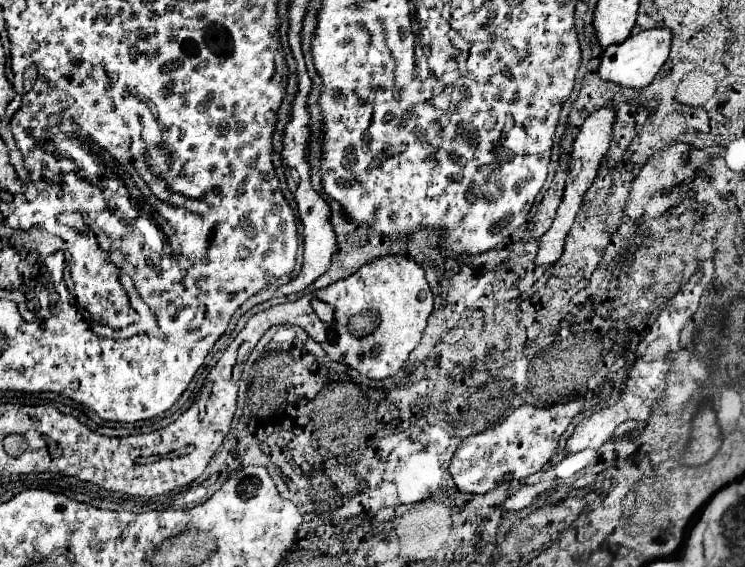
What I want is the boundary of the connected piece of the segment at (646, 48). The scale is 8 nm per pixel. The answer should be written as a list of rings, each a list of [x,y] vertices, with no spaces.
[[[665,28],[643,30],[635,36],[629,36],[623,44],[615,44],[615,46],[607,48],[601,56],[597,74],[599,74],[599,78],[613,82],[617,86],[629,86],[633,90],[645,88],[647,84],[653,82],[655,74],[665,64],[665,60],[669,56],[669,48],[671,48],[671,32],[669,30],[665,30]]]

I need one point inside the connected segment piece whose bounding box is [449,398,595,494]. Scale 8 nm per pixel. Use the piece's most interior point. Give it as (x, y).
(524, 442)

